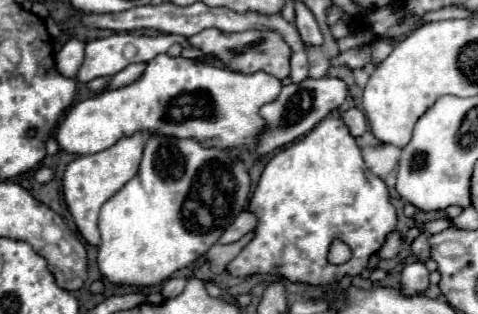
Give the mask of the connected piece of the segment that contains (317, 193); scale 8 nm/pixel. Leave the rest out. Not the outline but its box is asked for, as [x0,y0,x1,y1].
[226,115,396,287]

